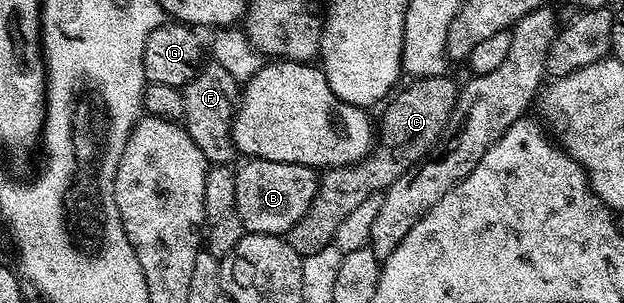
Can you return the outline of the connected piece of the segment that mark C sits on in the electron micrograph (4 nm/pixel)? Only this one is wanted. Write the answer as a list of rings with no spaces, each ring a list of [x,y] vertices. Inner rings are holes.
[[[440,74],[430,78],[414,78],[408,84],[410,86],[402,85],[392,95],[388,103],[390,106],[382,112],[381,122],[379,118],[379,137],[369,155],[353,166],[334,166],[320,175],[317,195],[315,200],[311,200],[311,208],[299,220],[299,224],[289,229],[287,235],[291,248],[295,248],[295,252],[302,258],[334,245],[339,224],[363,200],[388,190],[391,184],[395,184],[395,180],[399,180],[399,176],[403,176],[403,172],[410,170],[437,145],[457,103],[458,83]]]

